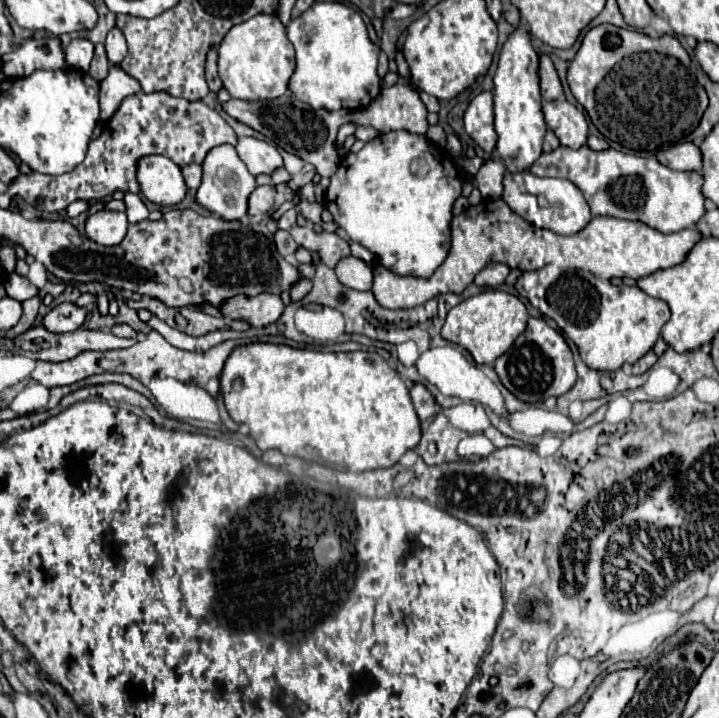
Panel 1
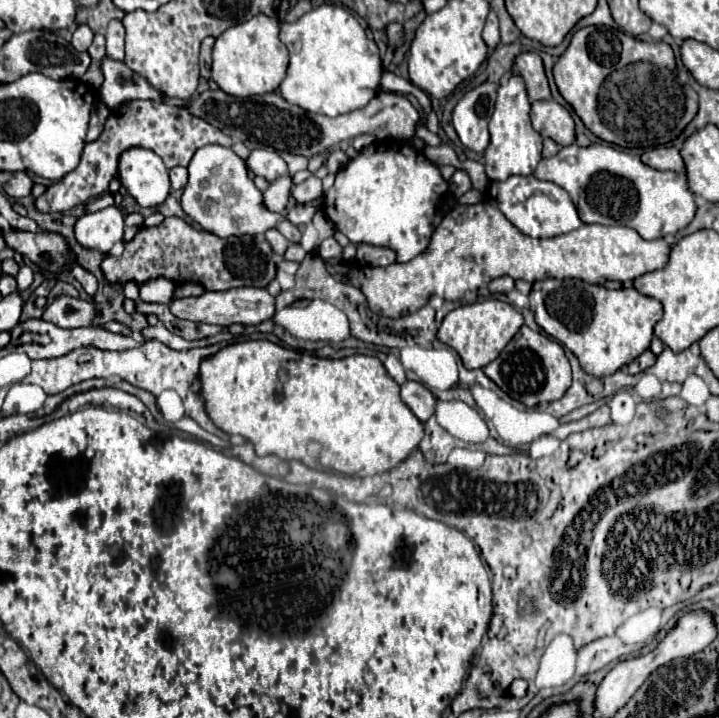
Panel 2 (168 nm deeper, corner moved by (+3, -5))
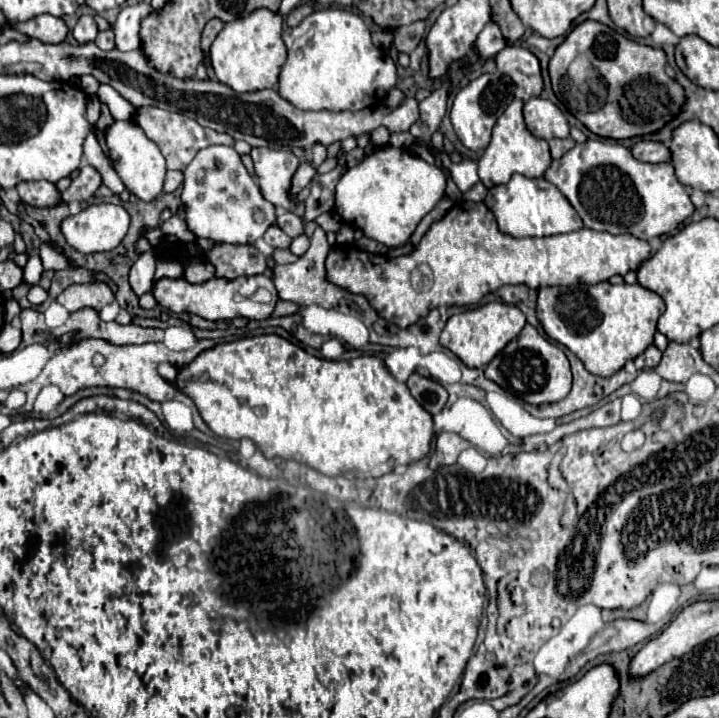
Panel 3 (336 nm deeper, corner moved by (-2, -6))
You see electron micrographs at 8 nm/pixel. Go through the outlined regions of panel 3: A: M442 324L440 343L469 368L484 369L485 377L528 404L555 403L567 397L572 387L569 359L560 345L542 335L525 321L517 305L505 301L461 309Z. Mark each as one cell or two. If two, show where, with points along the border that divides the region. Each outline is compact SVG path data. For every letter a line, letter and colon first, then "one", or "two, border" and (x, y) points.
A: two, border (525, 322), (519, 333), (484, 369)

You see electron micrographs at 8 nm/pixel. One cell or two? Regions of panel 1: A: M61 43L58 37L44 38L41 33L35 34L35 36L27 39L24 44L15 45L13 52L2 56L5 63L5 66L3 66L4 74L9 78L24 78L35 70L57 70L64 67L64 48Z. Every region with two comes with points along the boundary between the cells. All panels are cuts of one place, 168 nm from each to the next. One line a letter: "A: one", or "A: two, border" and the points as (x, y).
A: one

